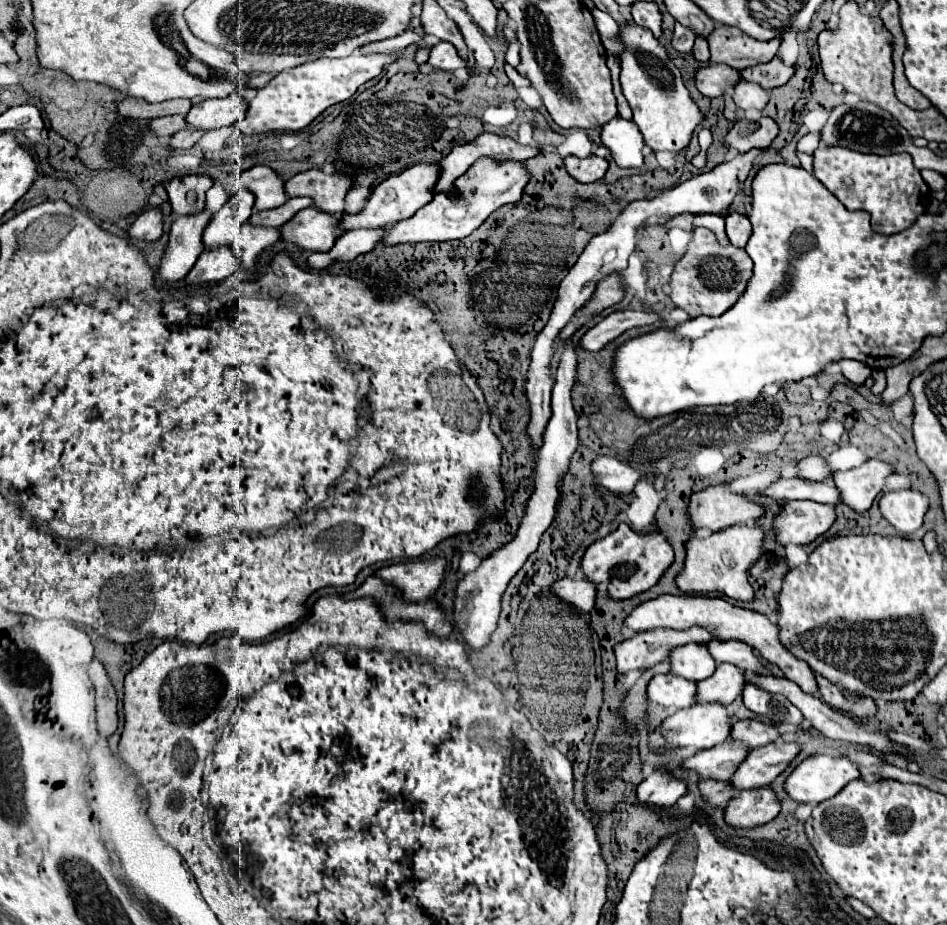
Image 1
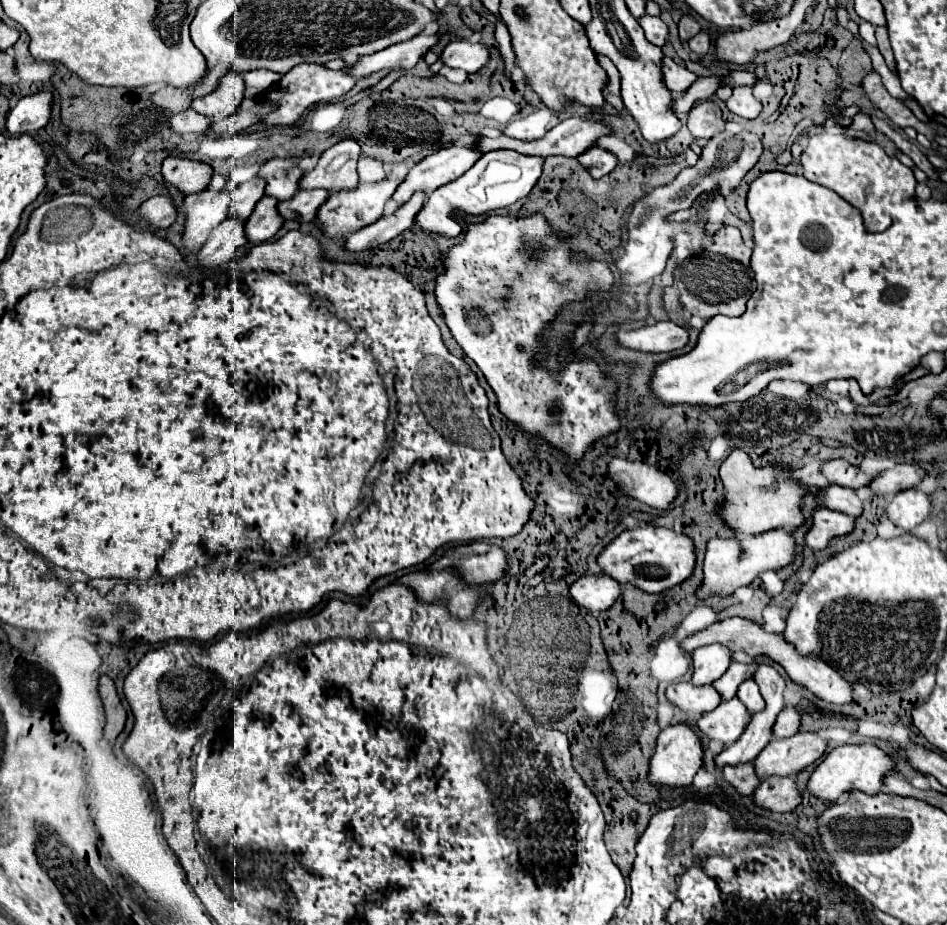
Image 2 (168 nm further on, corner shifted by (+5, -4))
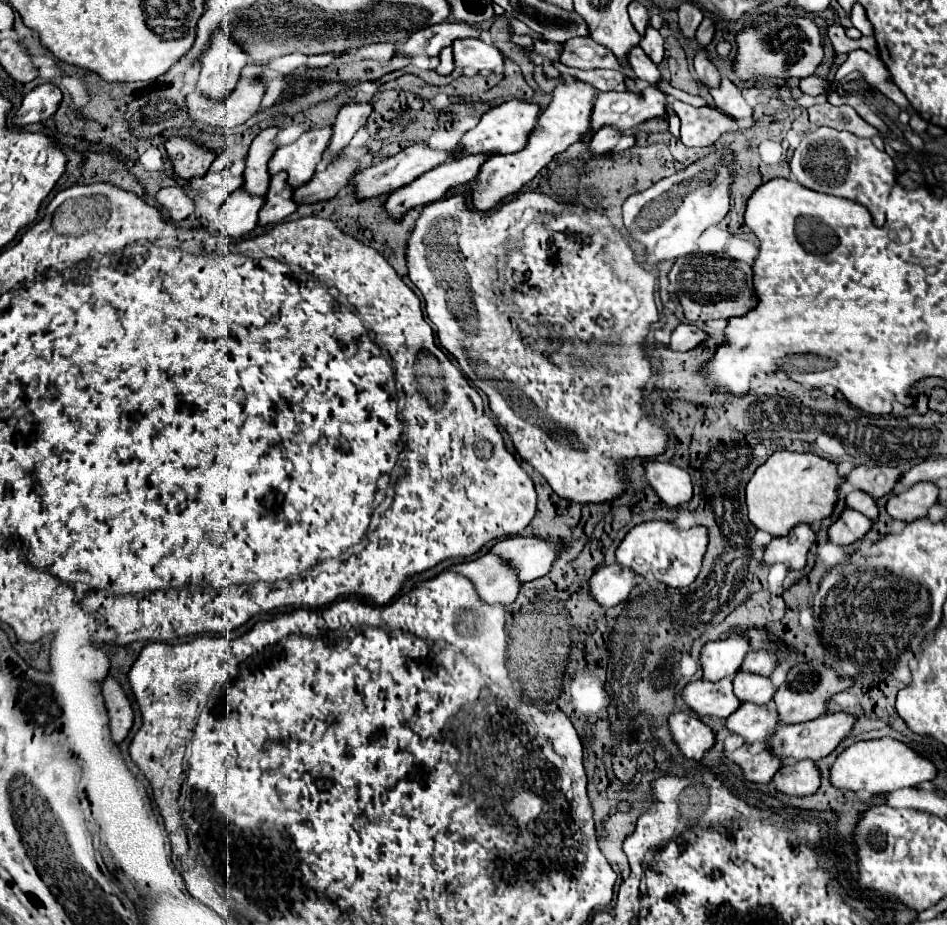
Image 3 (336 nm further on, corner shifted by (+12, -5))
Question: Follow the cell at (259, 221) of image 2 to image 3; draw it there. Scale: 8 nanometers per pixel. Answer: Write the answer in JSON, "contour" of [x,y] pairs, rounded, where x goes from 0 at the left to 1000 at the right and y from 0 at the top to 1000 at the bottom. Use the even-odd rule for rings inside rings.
{"contour":[[[299,187],[286,191],[280,219],[273,228],[273,245],[280,245],[284,241],[295,241],[314,226],[307,215],[307,209],[309,204],[303,204],[303,191]]]}

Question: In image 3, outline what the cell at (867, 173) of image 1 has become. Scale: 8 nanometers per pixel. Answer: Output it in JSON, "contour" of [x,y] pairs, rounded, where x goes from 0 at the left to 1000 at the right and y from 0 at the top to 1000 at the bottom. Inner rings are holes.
{"contour":[[[865,137],[850,146],[846,157],[839,161],[835,172],[835,187],[846,200],[859,206],[892,213],[916,224],[922,235],[922,243],[935,243],[935,219],[947,198],[947,183],[945,174],[937,165],[928,163],[920,150],[909,150],[897,142]]]}

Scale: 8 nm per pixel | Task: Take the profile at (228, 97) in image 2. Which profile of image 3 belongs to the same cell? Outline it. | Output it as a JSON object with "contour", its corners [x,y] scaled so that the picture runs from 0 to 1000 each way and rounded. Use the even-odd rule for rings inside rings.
{"contour":[[[227,34],[216,59],[212,62],[212,79],[208,85],[208,98],[219,107],[231,111],[244,101],[254,83],[254,75],[261,70],[261,62],[254,51],[248,49],[244,38]]]}

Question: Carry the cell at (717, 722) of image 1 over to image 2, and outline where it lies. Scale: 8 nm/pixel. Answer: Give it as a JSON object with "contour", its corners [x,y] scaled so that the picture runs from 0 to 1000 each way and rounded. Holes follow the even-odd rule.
{"contour":[[[767,757],[756,768],[741,772],[737,778],[737,789],[752,800],[762,800],[765,804],[773,804],[784,796],[784,789],[790,785],[794,772],[779,757]]]}

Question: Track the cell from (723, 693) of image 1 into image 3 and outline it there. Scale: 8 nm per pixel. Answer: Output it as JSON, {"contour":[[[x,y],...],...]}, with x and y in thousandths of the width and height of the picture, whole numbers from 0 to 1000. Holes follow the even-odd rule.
{"contour":[[[791,704],[780,725],[801,728],[812,732],[818,721],[820,721],[820,708],[814,708],[812,704]]]}

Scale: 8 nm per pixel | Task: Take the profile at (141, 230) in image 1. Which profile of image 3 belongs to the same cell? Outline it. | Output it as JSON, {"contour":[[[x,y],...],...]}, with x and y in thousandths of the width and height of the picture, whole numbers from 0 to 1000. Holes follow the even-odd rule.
{"contour":[[[174,202],[164,211],[164,217],[174,226],[181,239],[191,239],[204,230],[204,217],[193,209],[191,202]]]}

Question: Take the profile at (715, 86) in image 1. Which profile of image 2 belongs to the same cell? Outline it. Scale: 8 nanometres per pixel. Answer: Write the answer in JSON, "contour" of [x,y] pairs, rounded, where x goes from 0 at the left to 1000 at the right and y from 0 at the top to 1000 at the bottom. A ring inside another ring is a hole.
{"contour":[[[705,61],[699,63],[699,89],[703,89],[703,95],[710,102],[718,102],[718,99],[727,97],[727,93],[735,84],[737,84],[735,80],[731,80],[722,71],[716,71],[714,67],[710,67],[710,63],[705,63]]]}

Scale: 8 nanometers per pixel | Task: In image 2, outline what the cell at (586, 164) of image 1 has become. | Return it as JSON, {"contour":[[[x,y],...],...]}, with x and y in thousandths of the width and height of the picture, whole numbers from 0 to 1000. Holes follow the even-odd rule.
{"contour":[[[625,158],[617,166],[612,166],[610,173],[627,192],[636,192],[638,188],[644,188],[653,177],[653,171],[634,158]]]}

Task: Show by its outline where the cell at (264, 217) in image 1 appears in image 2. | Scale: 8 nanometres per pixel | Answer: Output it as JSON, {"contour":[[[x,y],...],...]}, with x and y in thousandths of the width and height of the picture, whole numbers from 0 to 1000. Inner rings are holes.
{"contour":[[[315,205],[306,216],[296,218],[294,227],[302,238],[327,240],[334,236],[336,225],[344,218],[344,214],[344,205]]]}

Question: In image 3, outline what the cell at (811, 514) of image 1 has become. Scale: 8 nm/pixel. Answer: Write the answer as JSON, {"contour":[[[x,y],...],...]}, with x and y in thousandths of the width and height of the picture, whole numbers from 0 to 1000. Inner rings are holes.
{"contour":[[[892,550],[886,561],[873,572],[873,581],[880,589],[899,589],[920,572],[920,565],[922,563],[907,552]]]}

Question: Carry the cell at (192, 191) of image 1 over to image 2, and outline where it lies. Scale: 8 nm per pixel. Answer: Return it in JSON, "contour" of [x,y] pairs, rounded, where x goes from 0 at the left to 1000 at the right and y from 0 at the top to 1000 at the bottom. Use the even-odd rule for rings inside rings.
{"contour":[[[177,169],[171,175],[171,190],[177,199],[186,201],[192,210],[203,210],[220,203],[224,192],[224,179],[218,175]]]}

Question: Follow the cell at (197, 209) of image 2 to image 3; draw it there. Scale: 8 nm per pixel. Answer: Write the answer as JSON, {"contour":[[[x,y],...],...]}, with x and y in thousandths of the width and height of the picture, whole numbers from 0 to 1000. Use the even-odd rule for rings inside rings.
{"contour":[[[235,183],[233,187],[219,187],[216,191],[204,194],[202,204],[210,209],[210,213],[219,215],[227,224],[233,224],[240,213],[257,200],[257,191],[248,191],[242,187],[242,183]]]}

